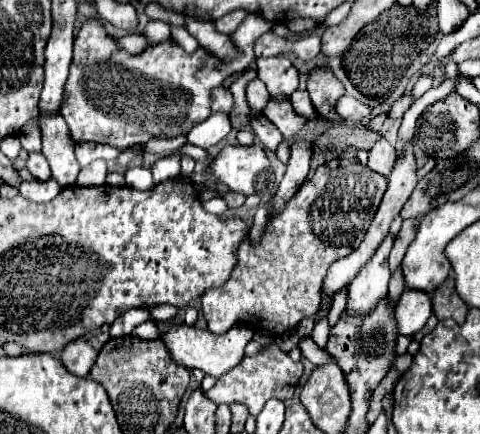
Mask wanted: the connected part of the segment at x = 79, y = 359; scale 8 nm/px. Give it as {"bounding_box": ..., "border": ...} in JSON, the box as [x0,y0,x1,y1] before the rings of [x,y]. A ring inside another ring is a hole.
{"bounding_box":[60,338,98,376],"border":[[[78,338],[78,340],[70,342],[60,352],[62,364],[74,376],[88,376],[88,372],[92,370],[94,362],[96,362],[96,356],[98,356],[98,352],[84,338]]]}

